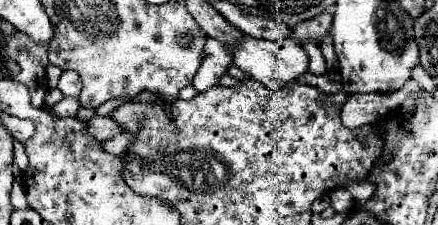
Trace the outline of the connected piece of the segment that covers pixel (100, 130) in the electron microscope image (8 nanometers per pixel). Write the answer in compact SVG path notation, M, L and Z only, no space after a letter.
M93 117L93 119L87 121L87 133L89 133L97 143L101 143L101 141L107 141L107 139L119 135L121 129L119 129L119 127L115 125L115 121L109 119L109 117Z

